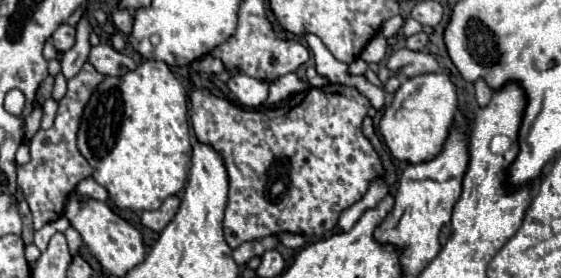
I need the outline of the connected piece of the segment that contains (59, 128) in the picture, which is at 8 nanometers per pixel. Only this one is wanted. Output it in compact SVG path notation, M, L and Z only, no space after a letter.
M86 63L80 69L80 73L68 81L68 91L60 99L60 107L58 107L54 125L46 131L40 129L30 139L30 161L26 165L20 165L16 171L18 173L16 181L30 205L36 231L42 229L46 223L56 221L58 217L64 215L64 205L68 201L68 195L74 191L74 187L82 179L90 177L94 171L76 147L76 133L78 133L80 121L82 121L84 107L102 79L104 79L104 75L98 73L90 63Z

